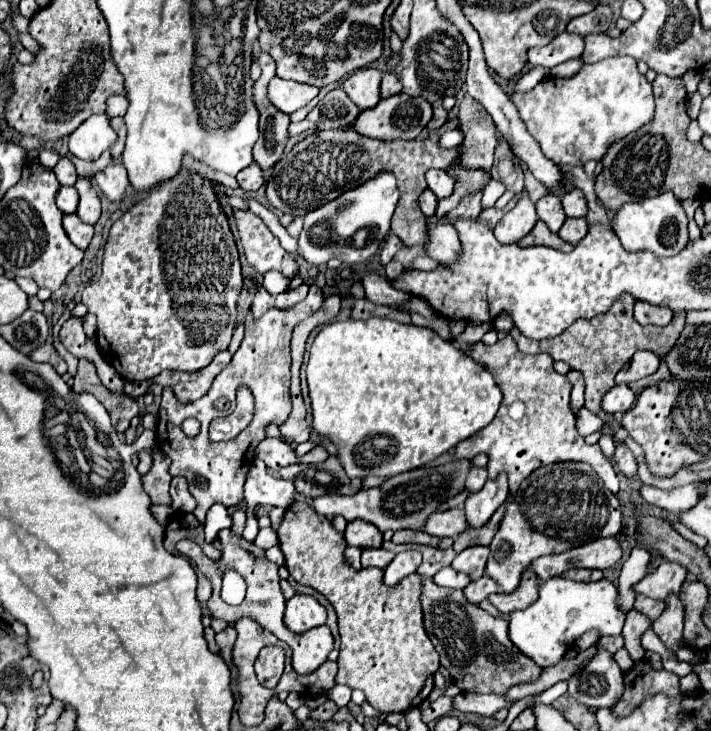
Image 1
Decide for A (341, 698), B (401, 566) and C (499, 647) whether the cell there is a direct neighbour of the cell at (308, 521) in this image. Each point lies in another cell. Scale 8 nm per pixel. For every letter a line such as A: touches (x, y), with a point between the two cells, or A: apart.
A: touches (345, 685)
B: touches (394, 583)
C: touches (425, 628)

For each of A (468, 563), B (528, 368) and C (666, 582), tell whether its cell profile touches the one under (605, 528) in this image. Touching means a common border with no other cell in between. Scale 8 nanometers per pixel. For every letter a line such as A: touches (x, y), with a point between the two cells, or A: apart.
A: touches (487, 560)
B: touches (566, 461)
C: apart

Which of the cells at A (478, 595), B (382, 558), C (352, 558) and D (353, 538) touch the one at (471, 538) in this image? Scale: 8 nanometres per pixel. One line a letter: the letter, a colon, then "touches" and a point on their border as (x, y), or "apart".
A: apart
B: apart
C: apart
D: apart

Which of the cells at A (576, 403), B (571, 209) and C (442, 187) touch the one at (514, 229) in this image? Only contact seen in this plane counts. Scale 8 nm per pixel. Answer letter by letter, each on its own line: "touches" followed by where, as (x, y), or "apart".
A: apart
B: apart
C: apart

